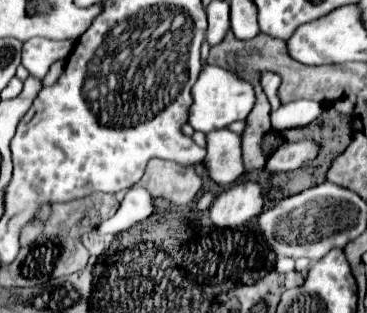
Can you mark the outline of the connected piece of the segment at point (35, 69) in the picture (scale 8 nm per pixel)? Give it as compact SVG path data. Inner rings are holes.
M31 38L23 44L23 66L37 80L43 80L53 62L65 60L71 54L75 40L47 40L47 38Z

